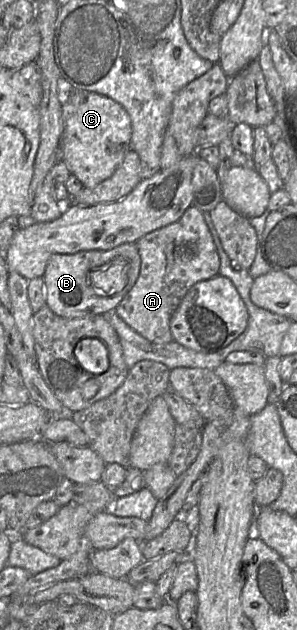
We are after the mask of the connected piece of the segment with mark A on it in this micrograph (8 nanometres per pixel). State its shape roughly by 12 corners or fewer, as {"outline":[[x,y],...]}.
{"outline":[[203,212],[144,235],[135,285],[115,311],[172,342],[189,289],[219,274]]}

